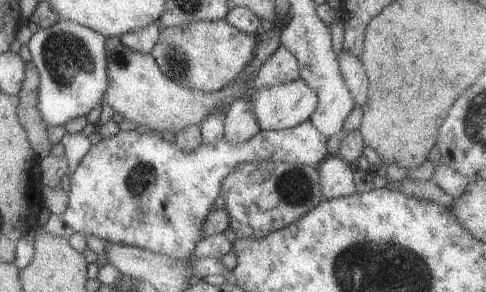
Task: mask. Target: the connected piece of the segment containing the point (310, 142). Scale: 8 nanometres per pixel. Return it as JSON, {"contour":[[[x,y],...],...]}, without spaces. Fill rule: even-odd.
{"contour":[[[308,120],[283,130],[258,130],[254,137],[239,144],[229,144],[224,139],[214,145],[201,141],[192,152],[181,150],[154,132],[138,134],[135,130],[119,130],[114,137],[101,139],[90,146],[69,178],[67,208],[61,214],[50,213],[42,231],[63,238],[68,238],[71,232],[95,235],[112,244],[136,246],[174,259],[188,259],[192,256],[196,242],[202,238],[202,222],[213,209],[222,178],[234,166],[262,160],[314,166],[328,155],[324,148],[325,142],[326,138]]]}

